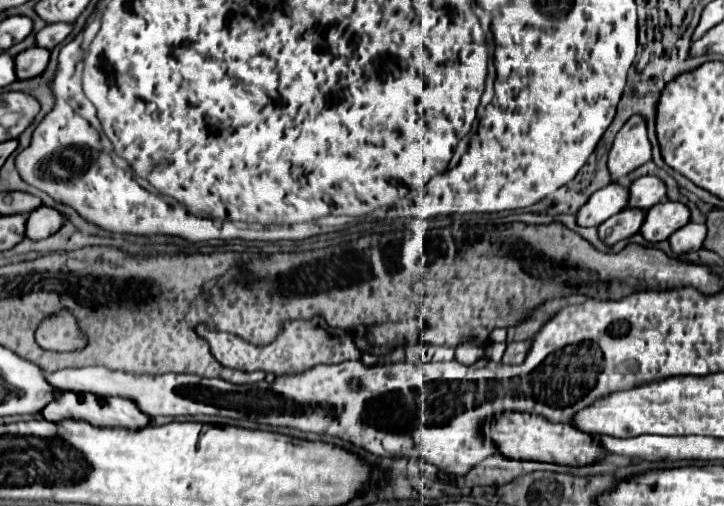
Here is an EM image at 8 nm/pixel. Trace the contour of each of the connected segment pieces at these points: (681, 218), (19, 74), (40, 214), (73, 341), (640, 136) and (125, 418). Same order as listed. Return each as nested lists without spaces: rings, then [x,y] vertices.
[[[660,202],[648,210],[640,234],[644,236],[644,240],[656,244],[668,240],[670,234],[674,234],[684,224],[688,224],[688,220],[690,220],[690,210],[684,204]]]
[[[32,46],[24,52],[20,52],[14,58],[16,78],[18,80],[28,80],[28,78],[34,78],[34,76],[42,74],[46,64],[48,64],[48,58],[50,58],[50,52],[44,50],[44,48],[38,48],[38,46]]]
[[[40,206],[40,208],[36,208],[34,212],[28,214],[28,220],[26,220],[26,238],[30,238],[30,240],[48,238],[54,232],[58,232],[60,226],[62,226],[60,212],[54,210],[54,208]]]
[[[60,310],[60,314],[50,316],[44,324],[38,326],[36,342],[44,350],[74,352],[74,350],[82,350],[88,344],[88,338],[78,328],[76,318],[72,318],[70,312]]]
[[[632,116],[616,134],[616,140],[608,152],[608,170],[612,182],[628,176],[650,158],[652,146],[646,134],[646,122],[642,116]]]
[[[62,392],[54,402],[50,402],[44,410],[42,416],[50,422],[60,422],[60,420],[82,420],[92,426],[102,426],[102,428],[146,428],[150,424],[150,416],[144,414],[132,400],[126,398],[100,398],[94,394],[74,394],[74,392]]]

